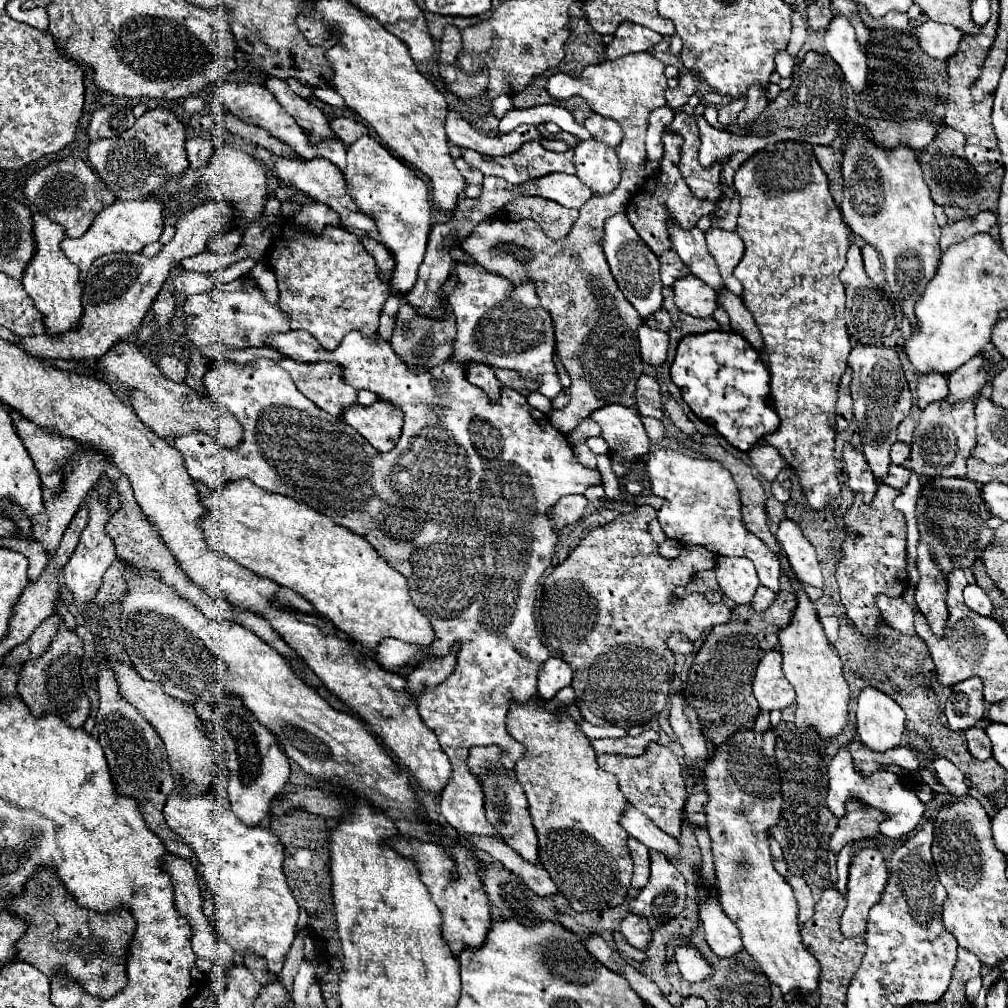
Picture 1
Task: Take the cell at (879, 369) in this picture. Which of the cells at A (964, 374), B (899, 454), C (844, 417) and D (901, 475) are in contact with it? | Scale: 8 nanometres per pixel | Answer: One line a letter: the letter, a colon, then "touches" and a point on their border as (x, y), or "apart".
A: apart
B: touches (889, 451)
C: touches (850, 393)
D: touches (887, 473)

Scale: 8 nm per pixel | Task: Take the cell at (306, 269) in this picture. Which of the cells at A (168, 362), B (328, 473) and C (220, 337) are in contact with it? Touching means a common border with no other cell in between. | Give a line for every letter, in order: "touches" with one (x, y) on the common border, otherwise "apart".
A: apart
B: touches (365, 335)
C: touches (285, 314)

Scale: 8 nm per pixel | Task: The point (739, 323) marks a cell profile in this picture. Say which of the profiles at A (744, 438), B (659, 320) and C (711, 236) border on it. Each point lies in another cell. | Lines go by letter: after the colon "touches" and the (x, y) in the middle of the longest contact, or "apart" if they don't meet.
A: touches (744, 339)
B: apart
C: touches (733, 293)

